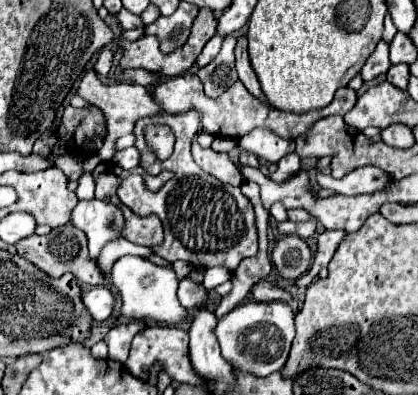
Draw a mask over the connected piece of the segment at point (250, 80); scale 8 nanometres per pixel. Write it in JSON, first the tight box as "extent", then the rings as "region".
{"extent":[235,37,265,101],"region":[[[239,37],[237,39],[237,49],[235,49],[235,69],[239,73],[239,81],[247,87],[247,91],[251,91],[251,95],[255,95],[259,101],[265,101],[265,95],[261,91],[261,85],[257,81],[257,75],[253,71],[253,67],[249,65],[249,55],[247,55],[247,37]]]}

